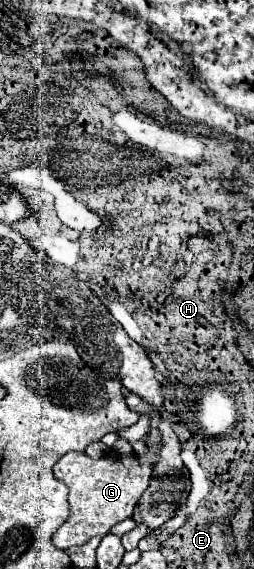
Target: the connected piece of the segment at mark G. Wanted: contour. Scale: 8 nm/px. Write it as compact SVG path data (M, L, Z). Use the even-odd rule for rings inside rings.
M153 448L147 456L109 454L99 460L93 460L83 452L65 454L53 472L69 488L71 514L53 534L53 544L61 550L69 550L73 546L85 544L93 536L105 536L117 522L131 518L141 494L149 486L151 468L157 462L155 454L157 452Z

